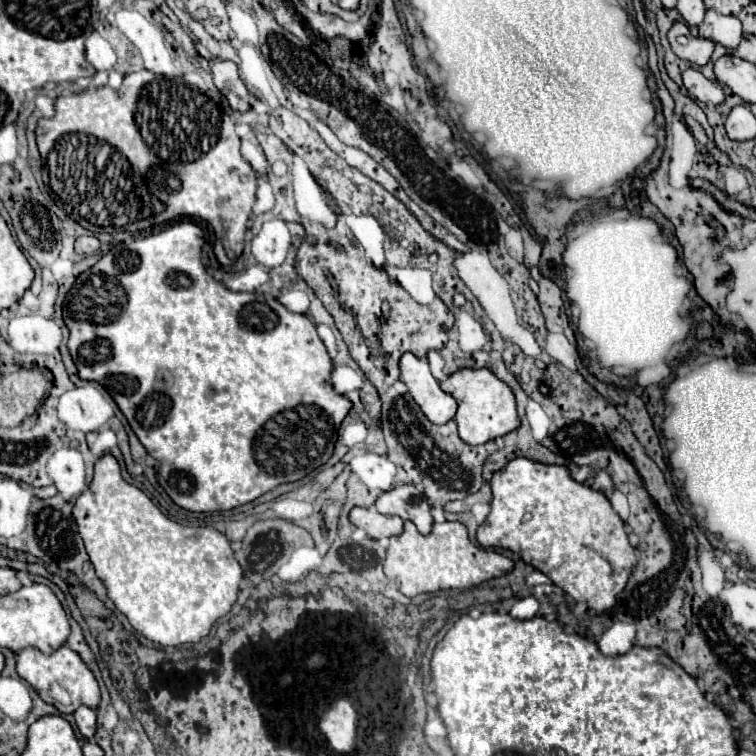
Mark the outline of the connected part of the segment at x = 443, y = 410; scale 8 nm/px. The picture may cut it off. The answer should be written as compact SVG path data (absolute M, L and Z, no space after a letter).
M406 352L400 358L400 378L408 386L412 398L422 408L426 418L434 424L446 424L456 416L456 400L448 392L442 392L438 380L432 376L428 360L416 358Z

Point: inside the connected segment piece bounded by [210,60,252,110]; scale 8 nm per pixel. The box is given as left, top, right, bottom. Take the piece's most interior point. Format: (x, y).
(226, 77)

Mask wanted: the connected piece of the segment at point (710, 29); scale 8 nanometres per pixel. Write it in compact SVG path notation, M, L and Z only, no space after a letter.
M706 10L704 22L698 28L702 38L720 42L728 48L736 48L742 40L742 24L736 16L724 16L716 10Z

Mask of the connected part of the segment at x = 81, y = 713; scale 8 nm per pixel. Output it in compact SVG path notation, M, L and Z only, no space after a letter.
M80 706L74 712L74 718L76 718L76 726L82 732L82 736L86 736L88 740L94 738L94 734L96 734L96 710L92 710L88 706Z

